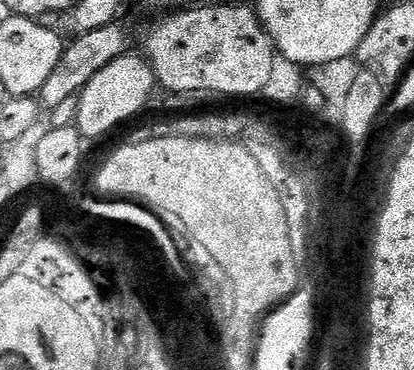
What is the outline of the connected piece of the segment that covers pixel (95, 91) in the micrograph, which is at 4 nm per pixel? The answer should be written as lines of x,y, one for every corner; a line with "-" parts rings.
129,54
114,58
114,62
98,70
98,74
94,74
94,78
90,78
90,82
80,92
75,127
79,128
85,141
92,142
114,131
119,124
126,123
131,116
138,115
147,106
152,91
157,91
157,88
154,70
143,55

